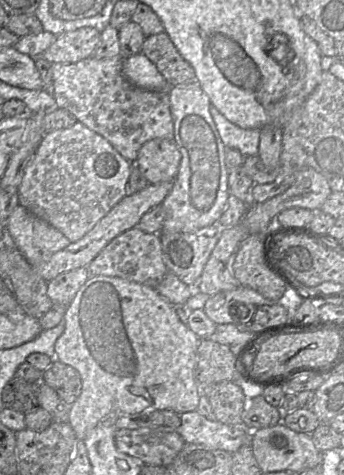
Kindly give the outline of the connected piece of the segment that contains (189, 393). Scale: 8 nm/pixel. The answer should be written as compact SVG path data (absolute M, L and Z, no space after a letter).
M91 276L79 289L73 301L67 306L63 318L65 330L55 343L55 358L78 371L82 380L82 391L76 401L70 406L68 423L72 427L79 441L84 439L106 417L119 417L125 414L136 414L145 410L173 410L177 413L196 411L199 404L201 385L195 377L197 367L197 351L200 339L189 327L184 324L176 313L176 307L162 297L150 286L113 276Z

